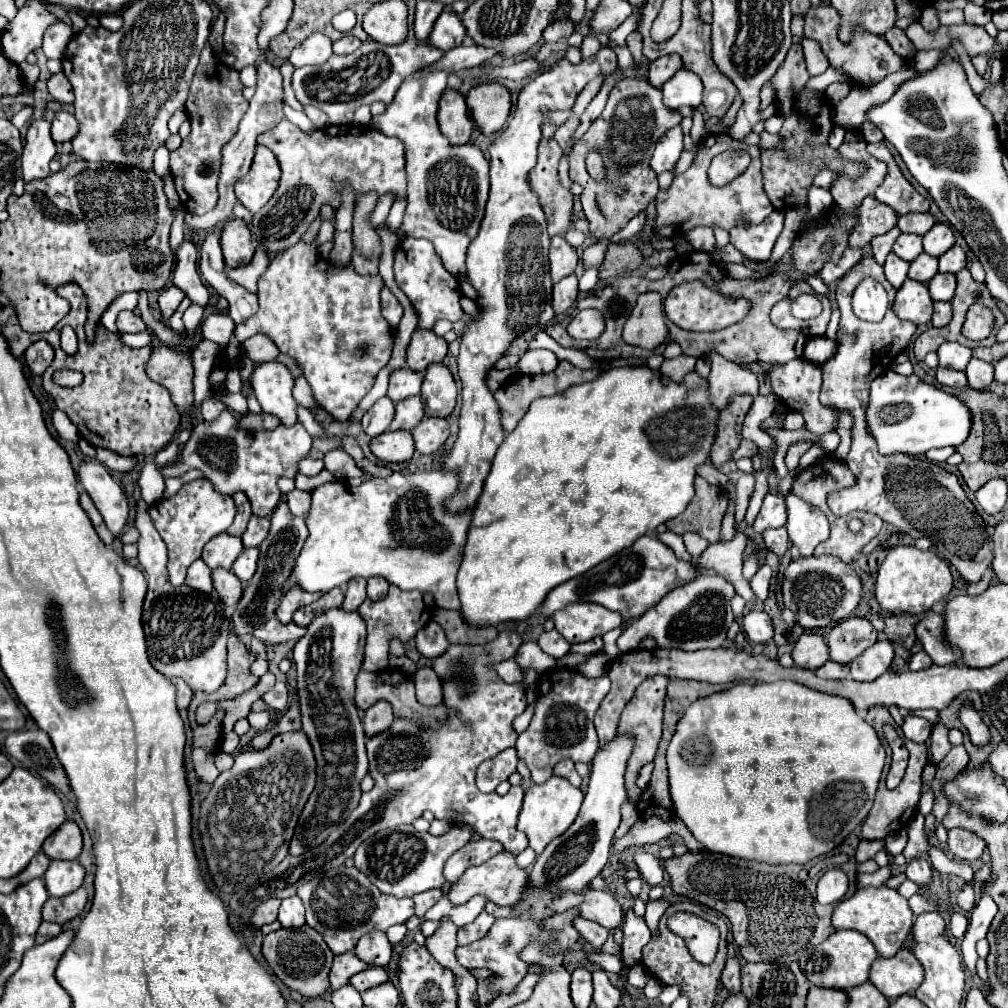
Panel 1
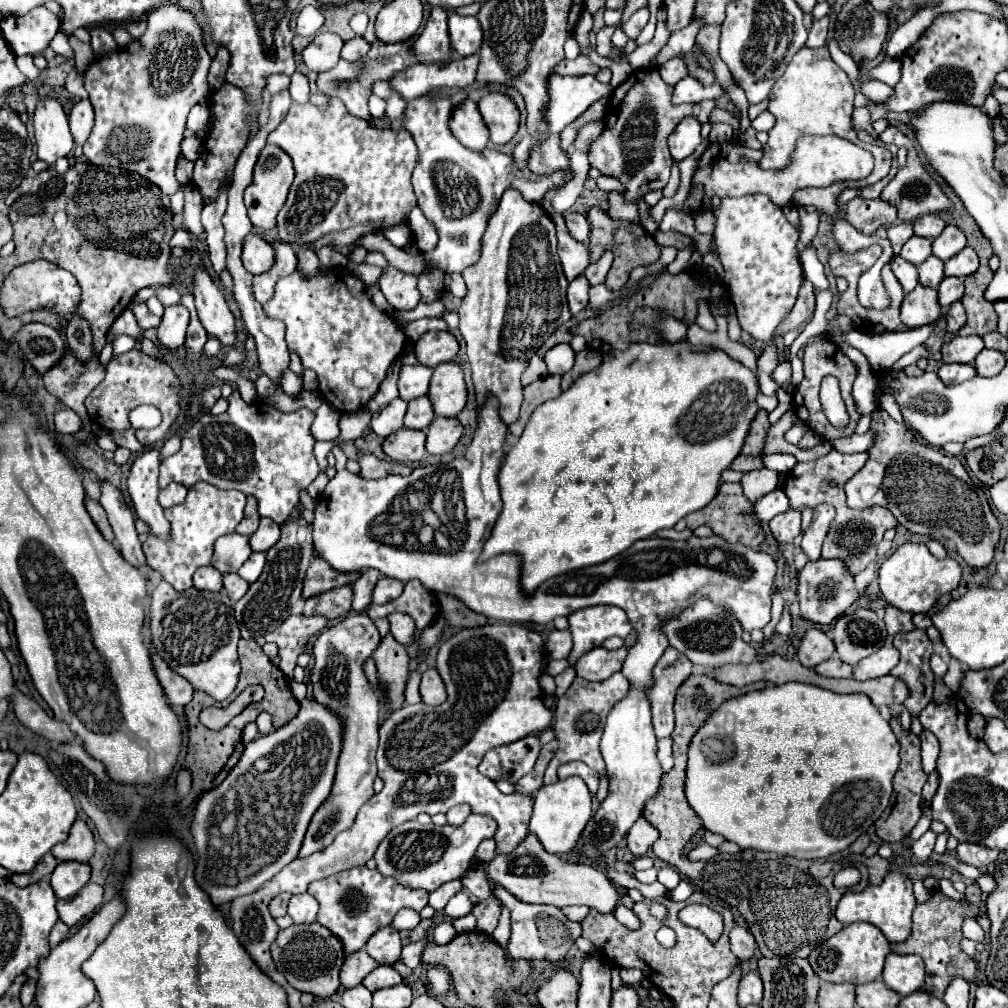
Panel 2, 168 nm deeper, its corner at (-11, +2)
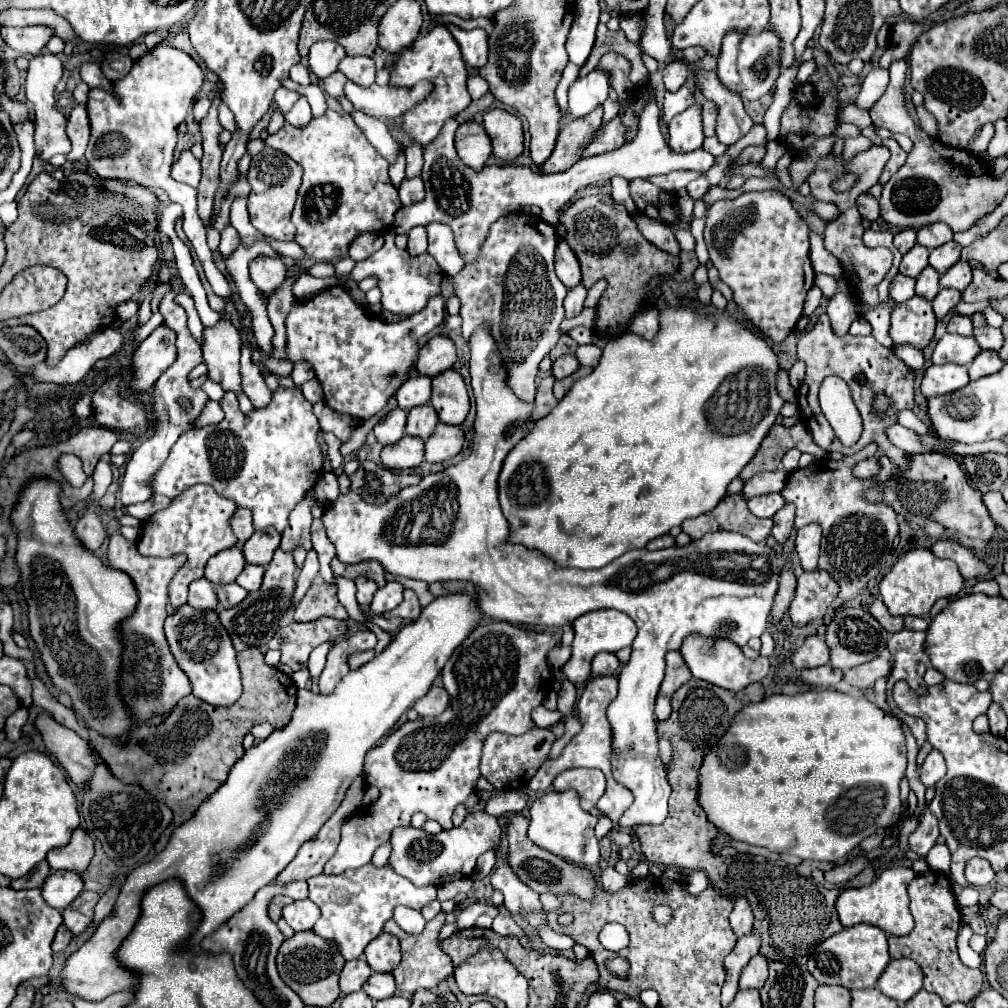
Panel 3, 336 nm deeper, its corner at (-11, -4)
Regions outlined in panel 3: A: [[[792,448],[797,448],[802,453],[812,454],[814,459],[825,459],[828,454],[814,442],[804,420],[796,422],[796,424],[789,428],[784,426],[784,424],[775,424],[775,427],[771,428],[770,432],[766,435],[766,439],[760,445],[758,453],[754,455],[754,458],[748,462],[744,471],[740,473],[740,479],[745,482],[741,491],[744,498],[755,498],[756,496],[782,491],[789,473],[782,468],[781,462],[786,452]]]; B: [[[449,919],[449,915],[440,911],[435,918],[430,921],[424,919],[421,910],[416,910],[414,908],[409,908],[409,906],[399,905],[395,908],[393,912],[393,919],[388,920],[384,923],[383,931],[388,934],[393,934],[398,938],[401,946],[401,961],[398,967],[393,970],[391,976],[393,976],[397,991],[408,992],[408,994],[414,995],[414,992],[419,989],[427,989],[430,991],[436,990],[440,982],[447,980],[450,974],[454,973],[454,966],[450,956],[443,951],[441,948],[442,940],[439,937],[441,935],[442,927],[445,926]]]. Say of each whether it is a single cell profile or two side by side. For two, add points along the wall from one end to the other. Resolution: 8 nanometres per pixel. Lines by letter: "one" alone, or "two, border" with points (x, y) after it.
A: two, border (781, 468), (760, 472), (745, 482)
B: two, border (393, 919), (399, 927), (413, 934), (421, 932), (427, 921)

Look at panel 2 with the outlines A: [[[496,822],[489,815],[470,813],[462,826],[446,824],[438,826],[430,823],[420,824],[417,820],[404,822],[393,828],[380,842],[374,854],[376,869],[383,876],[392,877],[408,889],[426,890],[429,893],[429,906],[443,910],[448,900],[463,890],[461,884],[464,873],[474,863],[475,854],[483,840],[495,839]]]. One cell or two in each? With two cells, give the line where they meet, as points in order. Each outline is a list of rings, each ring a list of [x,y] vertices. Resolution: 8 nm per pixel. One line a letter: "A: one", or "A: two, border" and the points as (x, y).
A: two, border (460, 881), (458, 879), (447, 881), (429, 893)

